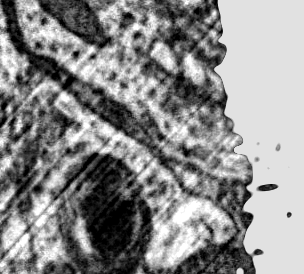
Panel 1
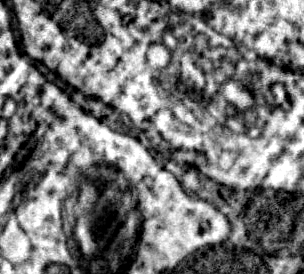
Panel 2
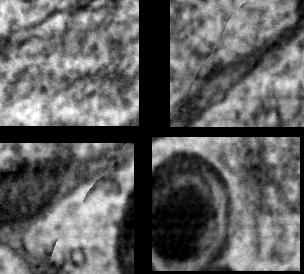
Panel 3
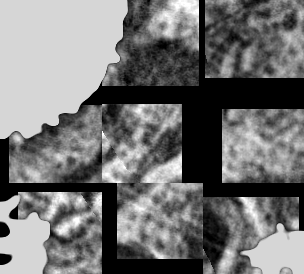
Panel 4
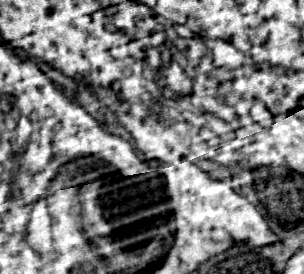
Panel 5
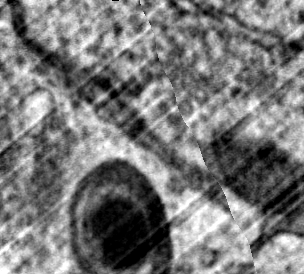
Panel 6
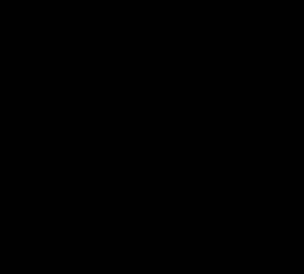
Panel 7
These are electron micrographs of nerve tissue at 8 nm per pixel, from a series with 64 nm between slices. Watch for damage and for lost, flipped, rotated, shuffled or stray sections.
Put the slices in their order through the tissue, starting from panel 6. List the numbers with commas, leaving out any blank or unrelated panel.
6, 3, 5, 4, 1, 2

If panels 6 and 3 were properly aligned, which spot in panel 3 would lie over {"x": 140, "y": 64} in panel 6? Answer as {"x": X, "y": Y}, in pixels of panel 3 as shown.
{"x": 194, "y": 28}

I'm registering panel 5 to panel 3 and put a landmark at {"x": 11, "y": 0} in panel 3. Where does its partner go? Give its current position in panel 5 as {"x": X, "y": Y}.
{"x": 268, "y": 27}

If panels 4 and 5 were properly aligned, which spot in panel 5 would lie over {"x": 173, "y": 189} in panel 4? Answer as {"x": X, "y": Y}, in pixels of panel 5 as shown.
{"x": 36, "y": 102}

